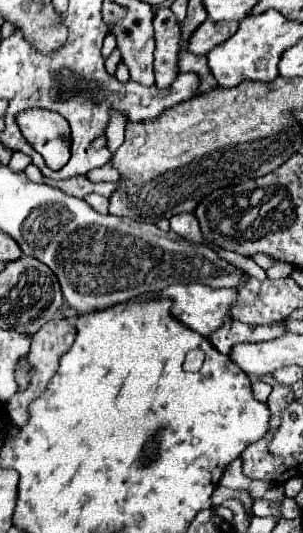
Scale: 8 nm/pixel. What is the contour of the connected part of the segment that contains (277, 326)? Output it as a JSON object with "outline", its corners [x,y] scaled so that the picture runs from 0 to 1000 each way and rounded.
{"outline":[[[749,598],[736,614],[723,614],[710,625],[690,629],[690,640],[729,662],[756,666],[756,659],[776,644],[894,640],[894,636],[914,636],[921,629],[941,629],[941,625],[947,625],[941,602],[894,606],[894,610],[822,610],[822,606],[795,606],[776,598]]]}

